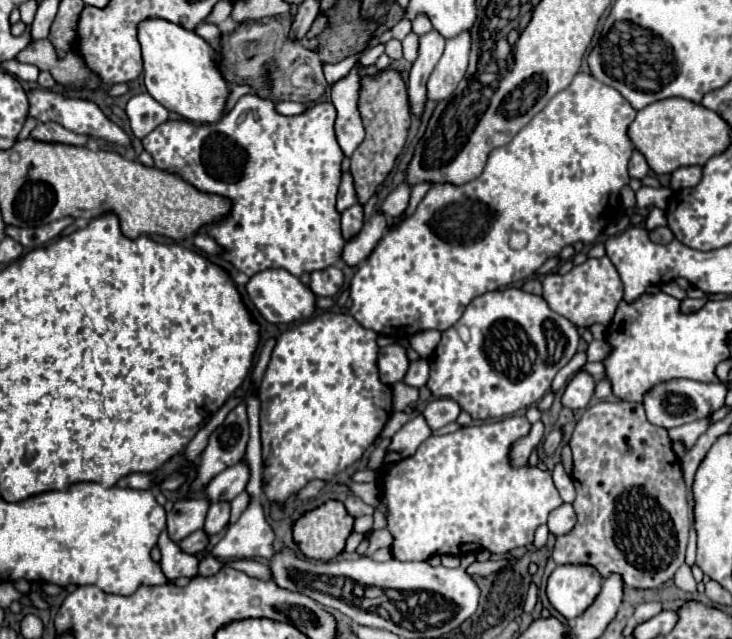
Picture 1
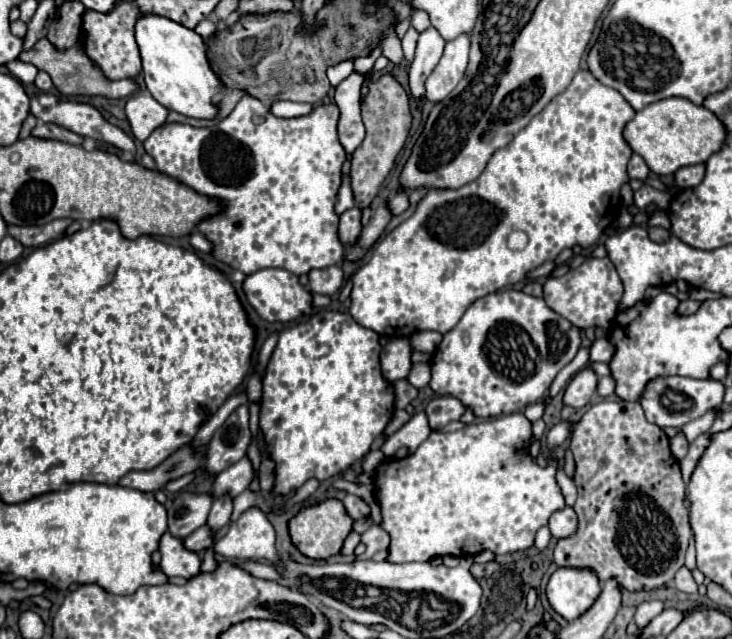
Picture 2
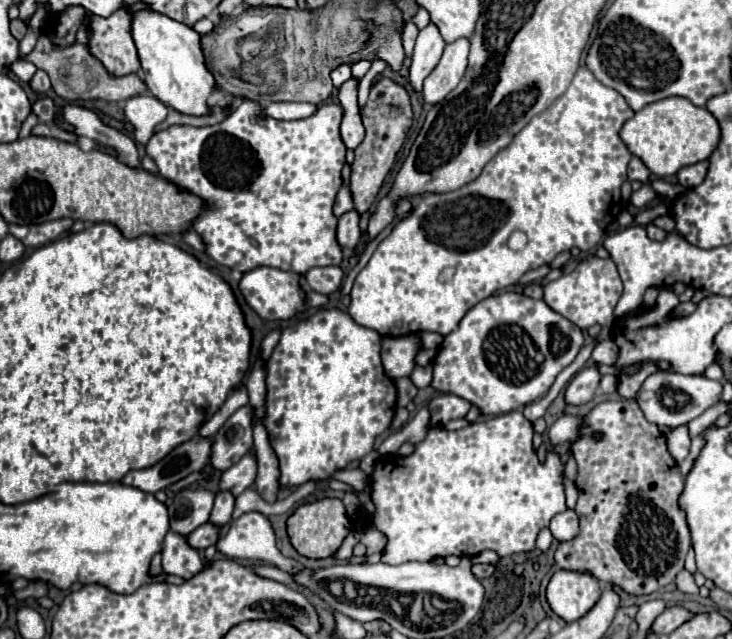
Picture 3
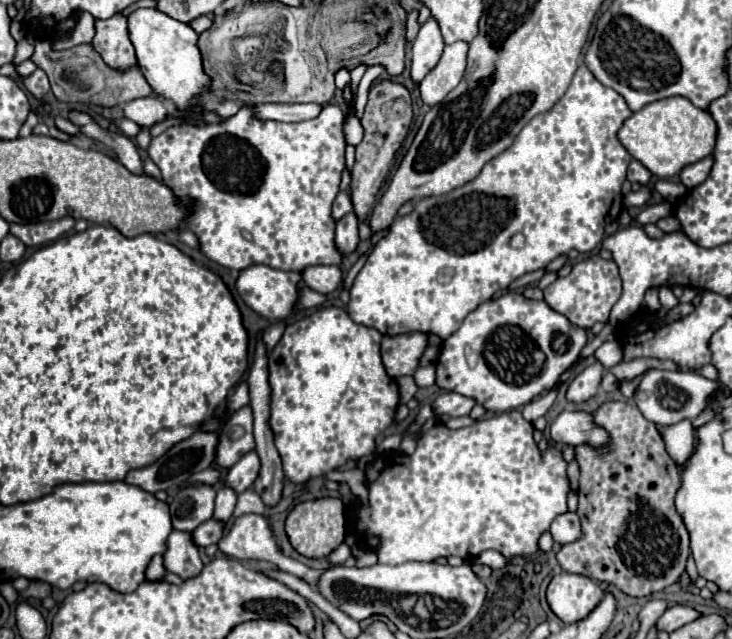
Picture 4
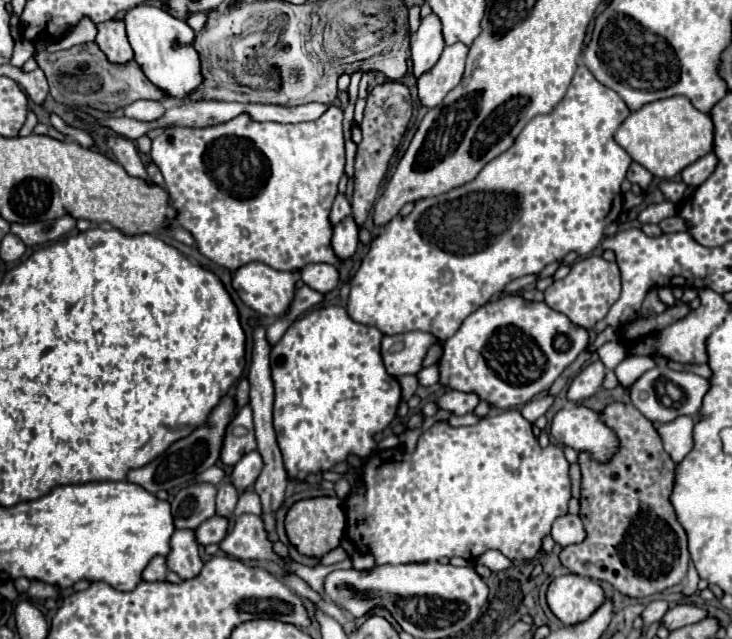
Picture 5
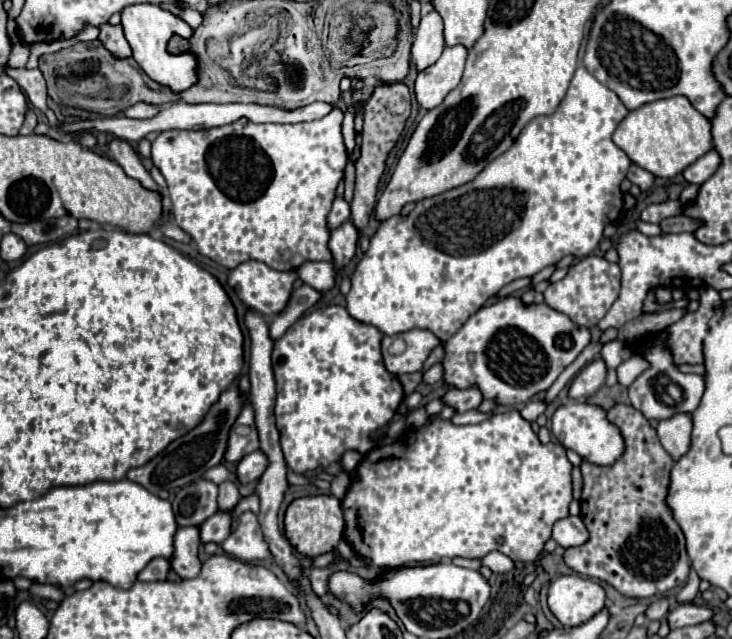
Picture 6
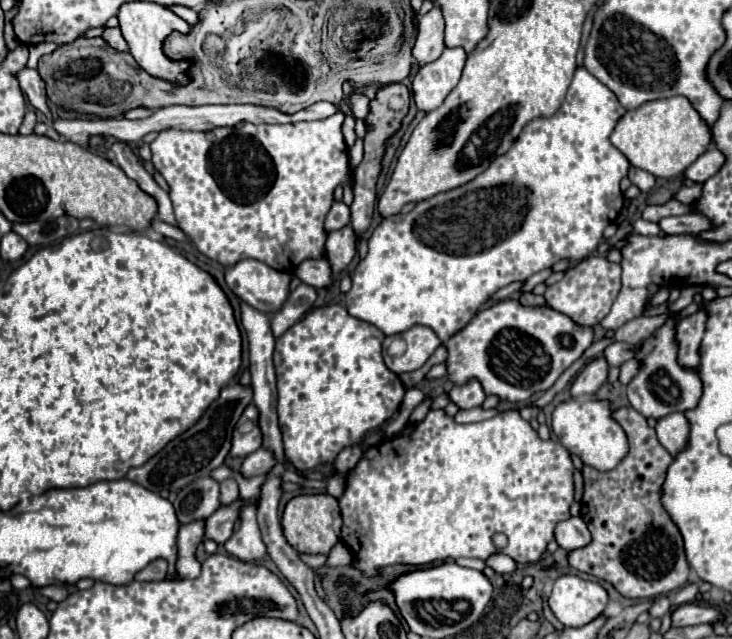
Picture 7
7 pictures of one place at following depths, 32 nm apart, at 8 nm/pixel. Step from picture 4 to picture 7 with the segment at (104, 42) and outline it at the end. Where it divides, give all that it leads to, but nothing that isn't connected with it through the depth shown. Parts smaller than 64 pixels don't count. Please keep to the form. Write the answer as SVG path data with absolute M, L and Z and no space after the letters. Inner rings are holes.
M104 28L102 38L106 40L106 44L110 48L114 48L118 52L128 52L130 50L128 44L126 44L126 40L124 40L124 36L122 36L122 32L120 32L120 28Z

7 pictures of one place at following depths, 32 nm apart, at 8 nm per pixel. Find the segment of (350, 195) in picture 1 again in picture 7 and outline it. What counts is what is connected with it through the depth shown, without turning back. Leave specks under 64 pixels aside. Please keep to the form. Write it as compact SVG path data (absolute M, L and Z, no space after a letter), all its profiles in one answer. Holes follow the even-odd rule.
M340 200L340 202L334 202L334 206L330 208L328 216L326 216L326 230L332 232L332 230L338 230L342 226L346 226L350 222L350 208Z

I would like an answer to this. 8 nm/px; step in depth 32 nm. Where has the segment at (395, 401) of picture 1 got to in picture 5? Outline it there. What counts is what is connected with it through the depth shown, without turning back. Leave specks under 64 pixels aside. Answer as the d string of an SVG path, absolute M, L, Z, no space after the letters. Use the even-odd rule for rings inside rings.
M400 376L398 382L402 384L402 402L408 402L418 388L418 380L416 376Z

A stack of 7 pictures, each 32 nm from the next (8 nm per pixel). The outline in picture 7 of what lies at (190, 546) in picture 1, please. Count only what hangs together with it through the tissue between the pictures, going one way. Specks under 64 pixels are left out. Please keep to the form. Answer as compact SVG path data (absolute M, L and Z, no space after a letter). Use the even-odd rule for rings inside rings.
M242 498L236 504L220 506L214 514L206 520L204 538L214 540L217 544L224 544L234 531L234 524L238 518L238 508L242 506Z

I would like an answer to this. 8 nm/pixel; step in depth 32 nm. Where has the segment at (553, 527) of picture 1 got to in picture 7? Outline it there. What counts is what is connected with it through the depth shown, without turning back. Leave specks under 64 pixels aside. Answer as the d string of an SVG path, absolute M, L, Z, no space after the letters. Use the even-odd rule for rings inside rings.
M570 516L568 520L558 522L554 536L556 536L556 542L564 550L582 548L584 544L588 544L592 540L592 536L590 536L590 532L588 532L588 528L580 516Z

